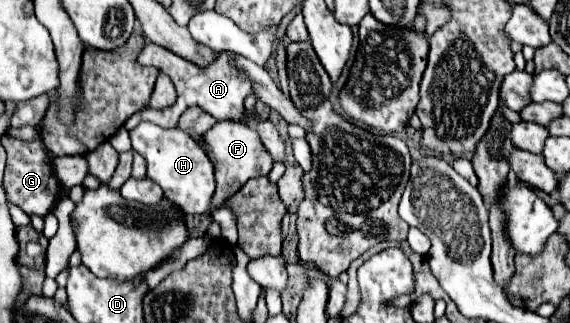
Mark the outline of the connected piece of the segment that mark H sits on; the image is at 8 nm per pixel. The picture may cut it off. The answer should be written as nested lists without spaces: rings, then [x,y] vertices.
[[[140,122],[132,132],[132,148],[140,152],[146,158],[148,164],[148,176],[160,184],[164,190],[164,196],[168,196],[174,204],[178,204],[184,214],[206,214],[212,206],[212,196],[216,190],[214,182],[214,168],[208,160],[206,152],[182,130],[172,128],[160,128],[150,122]]]

